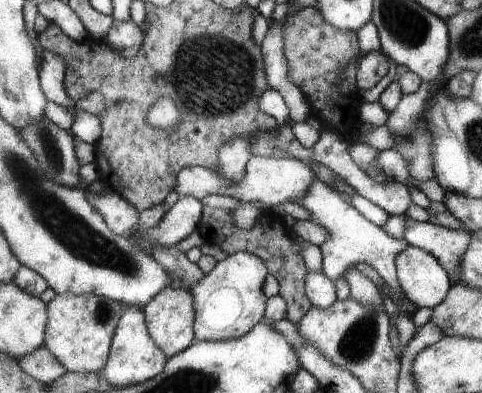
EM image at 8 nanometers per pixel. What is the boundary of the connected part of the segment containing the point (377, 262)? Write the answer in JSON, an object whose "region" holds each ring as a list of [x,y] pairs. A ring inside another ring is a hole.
{"region":[[[314,176],[314,182],[312,182],[308,194],[302,200],[298,200],[296,204],[306,208],[310,212],[310,220],[322,226],[329,235],[326,241],[319,247],[323,254],[322,268],[332,282],[335,282],[339,276],[342,276],[348,266],[365,262],[372,266],[372,268],[375,268],[382,277],[382,280],[394,290],[392,292],[394,296],[391,299],[396,304],[398,314],[396,314],[396,320],[394,320],[393,324],[396,325],[398,338],[400,338],[401,342],[398,347],[400,354],[404,346],[408,344],[408,340],[414,336],[417,328],[412,322],[412,315],[404,310],[404,304],[402,304],[402,298],[400,298],[404,294],[397,277],[395,264],[396,256],[408,248],[410,244],[404,238],[396,240],[396,238],[388,236],[382,230],[382,227],[366,219],[356,208],[346,203],[336,190],[332,190],[331,186],[326,184],[322,178],[318,178],[318,176]]]}

